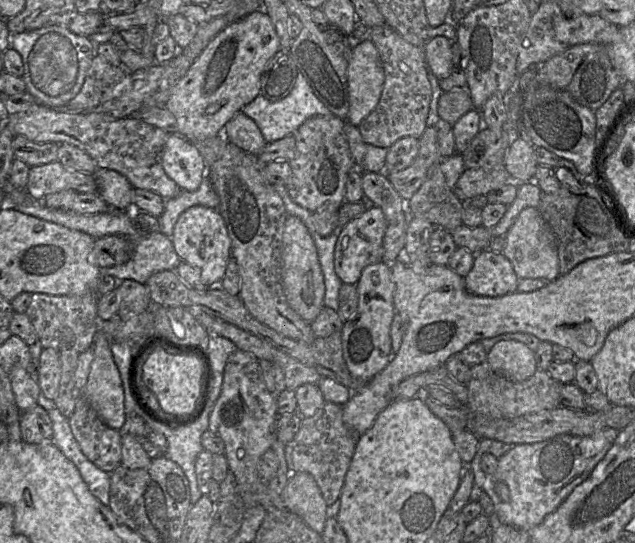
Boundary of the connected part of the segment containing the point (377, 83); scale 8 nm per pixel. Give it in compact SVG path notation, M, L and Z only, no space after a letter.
M370 38L351 49L347 73L349 87L347 121L359 126L378 104L384 84L379 54Z

